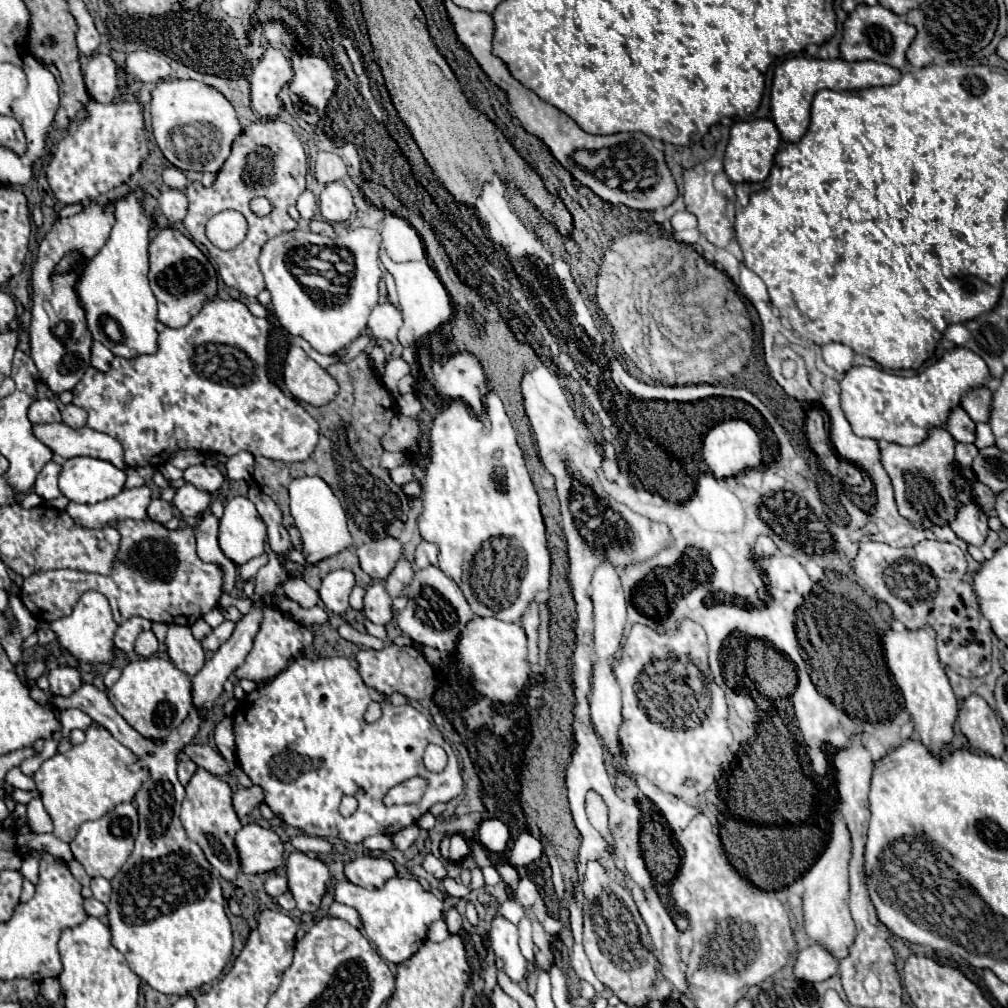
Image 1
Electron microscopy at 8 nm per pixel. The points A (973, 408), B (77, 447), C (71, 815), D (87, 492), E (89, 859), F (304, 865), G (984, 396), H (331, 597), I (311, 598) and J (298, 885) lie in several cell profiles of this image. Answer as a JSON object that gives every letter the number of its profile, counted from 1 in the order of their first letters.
{"A":1,"B":2,"C":3,"D":4,"E":5,"F":6,"G":1,"H":7,"I":8,"J":6}

